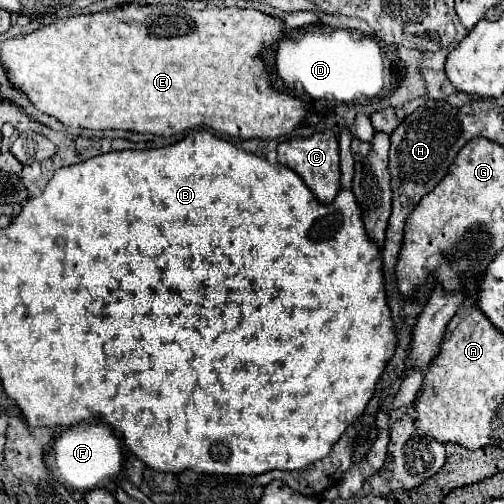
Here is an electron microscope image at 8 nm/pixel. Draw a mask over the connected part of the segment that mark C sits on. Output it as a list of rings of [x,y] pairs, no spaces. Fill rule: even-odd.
[[[334,131],[314,133],[312,137],[292,137],[278,145],[278,161],[290,169],[294,169],[302,181],[316,193],[318,201],[330,203],[334,201],[340,189],[340,157],[338,157],[338,135]]]

